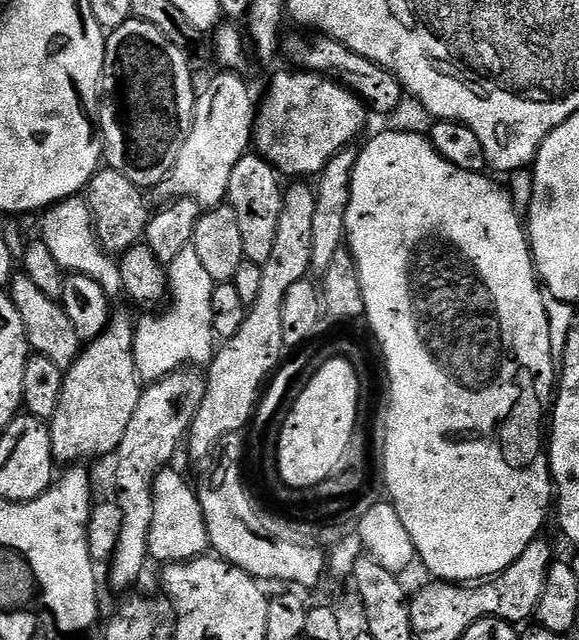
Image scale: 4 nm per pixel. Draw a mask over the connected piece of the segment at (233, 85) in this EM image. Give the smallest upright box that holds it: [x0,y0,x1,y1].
[161,72,257,208]

